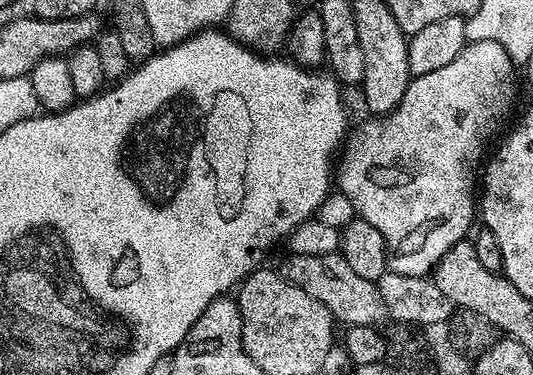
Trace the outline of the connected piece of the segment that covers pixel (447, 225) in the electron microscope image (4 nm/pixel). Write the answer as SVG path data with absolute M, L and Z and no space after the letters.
M474 40L466 43L465 49L458 54L455 62L442 66L432 74L412 77L407 86L407 94L403 94L403 102L399 102L399 106L395 110L391 110L386 116L368 118L369 120L363 121L358 128L356 125L346 135L344 145L339 153L339 163L335 168L335 184L343 195L351 198L356 215L360 219L371 222L371 226L375 226L375 230L379 230L379 234L383 234L385 247L391 253L388 271L408 276L429 276L443 258L443 254L447 254L447 250L451 250L451 246L455 246L470 235L469 227L472 226L473 220L475 224L475 184L473 188L473 179L476 176L478 179L479 165L486 155L485 143L488 142L489 135L496 130L497 123L508 114L509 107L513 104L513 95L517 92L517 76L513 72L516 72L515 65L511 62L507 50L503 50L503 46L499 46L499 42Z

